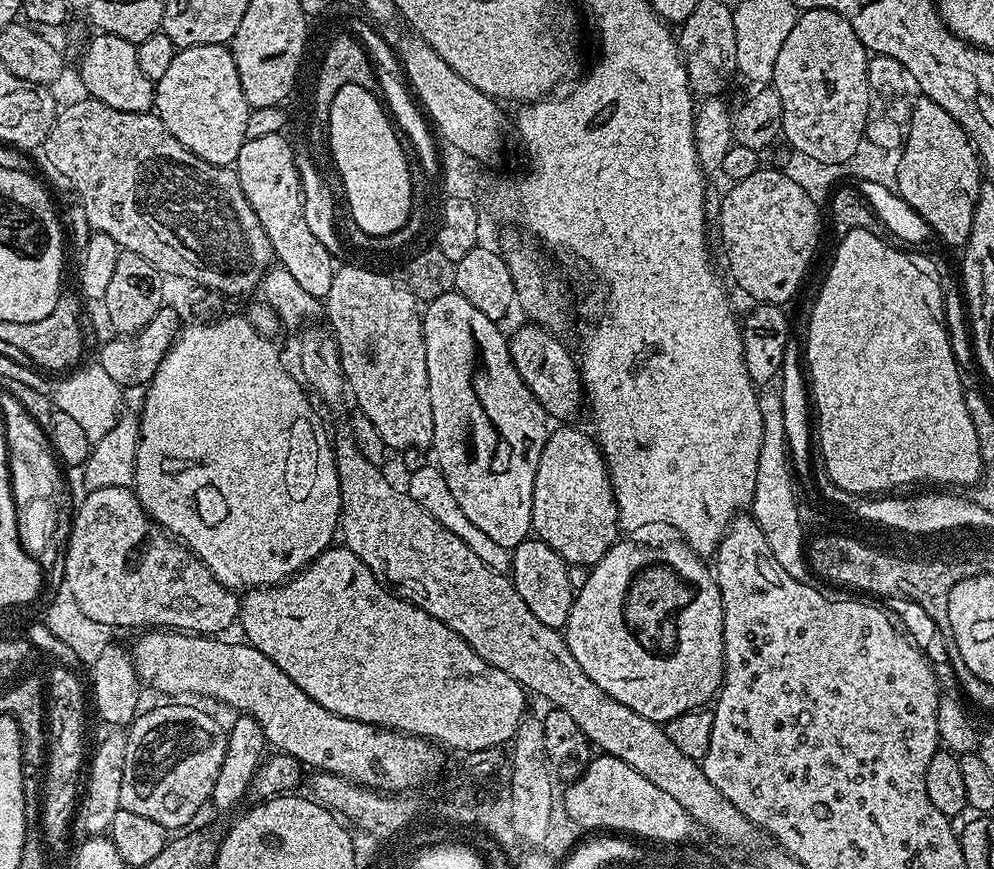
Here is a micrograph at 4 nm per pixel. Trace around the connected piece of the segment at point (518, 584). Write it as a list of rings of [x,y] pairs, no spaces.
[[[539,538],[523,540],[518,547],[511,549],[512,566],[510,579],[512,585],[518,590],[522,602],[530,606],[530,614],[542,622],[542,626],[550,626],[557,630],[563,629],[568,623],[568,615],[572,609],[574,599],[574,584],[569,565],[564,563],[562,557]]]

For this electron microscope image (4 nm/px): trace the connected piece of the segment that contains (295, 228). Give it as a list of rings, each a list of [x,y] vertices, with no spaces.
[[[266,134],[266,138],[245,140],[234,165],[236,177],[242,186],[242,194],[246,194],[246,202],[250,202],[254,214],[258,214],[258,222],[262,222],[262,230],[266,230],[266,238],[270,238],[272,254],[279,267],[290,270],[290,275],[309,294],[327,298],[338,264],[332,261],[335,260],[333,252],[318,242],[306,223],[303,187],[296,167],[297,153],[292,152],[286,137],[284,134]]]

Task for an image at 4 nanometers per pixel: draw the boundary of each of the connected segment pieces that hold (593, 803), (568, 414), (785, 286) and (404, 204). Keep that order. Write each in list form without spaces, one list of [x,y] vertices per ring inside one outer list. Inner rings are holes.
[[[596,754],[588,761],[587,768],[579,777],[567,785],[564,792],[563,815],[569,816],[580,828],[604,828],[600,830],[611,830],[616,834],[631,834],[633,837],[645,836],[648,840],[660,840],[664,844],[687,841],[688,835],[694,829],[694,821],[670,798],[670,794],[665,794],[663,790],[658,790],[650,778],[642,778],[634,766],[626,766],[622,758]]]
[[[524,322],[524,325],[508,336],[510,358],[514,362],[514,370],[526,382],[530,394],[538,398],[542,410],[556,422],[572,422],[586,404],[584,381],[580,378],[580,370],[574,356],[568,353],[555,331],[541,327],[537,323]]]
[[[760,168],[742,177],[725,194],[720,204],[720,240],[728,255],[728,272],[746,295],[753,296],[753,301],[784,306],[799,290],[820,244],[819,210],[818,204],[811,200],[806,191],[791,181],[780,168]]]
[[[353,84],[342,86],[342,90],[334,94],[334,102],[326,106],[326,131],[330,160],[333,165],[336,163],[336,168],[340,171],[344,196],[348,199],[349,210],[352,211],[350,219],[366,234],[386,236],[394,234],[406,224],[412,212],[414,195],[412,172],[408,169],[409,153],[381,97],[379,100],[376,94],[371,88]]]

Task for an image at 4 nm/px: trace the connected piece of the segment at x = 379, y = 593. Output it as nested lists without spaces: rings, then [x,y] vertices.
[[[343,546],[327,548],[317,560],[313,560],[307,568],[285,580],[283,584],[271,588],[247,589],[242,596],[238,624],[239,627],[244,627],[243,639],[247,643],[262,654],[266,654],[266,658],[273,660],[307,696],[318,702],[318,706],[326,706],[326,710],[342,718],[373,724],[375,728],[390,728],[394,732],[404,732],[407,736],[421,736],[423,740],[433,741],[445,749],[457,748],[458,753],[465,754],[485,750],[486,747],[507,745],[520,729],[520,723],[526,715],[524,709],[526,690],[521,684],[510,678],[510,674],[498,670],[498,666],[490,666],[490,662],[478,658],[478,654],[474,654],[471,646],[457,632],[450,630],[450,626],[438,622],[438,618],[426,614],[426,610],[414,606],[409,600],[401,598],[395,591],[381,584],[380,579],[364,565],[362,558],[358,558],[350,549]]]

